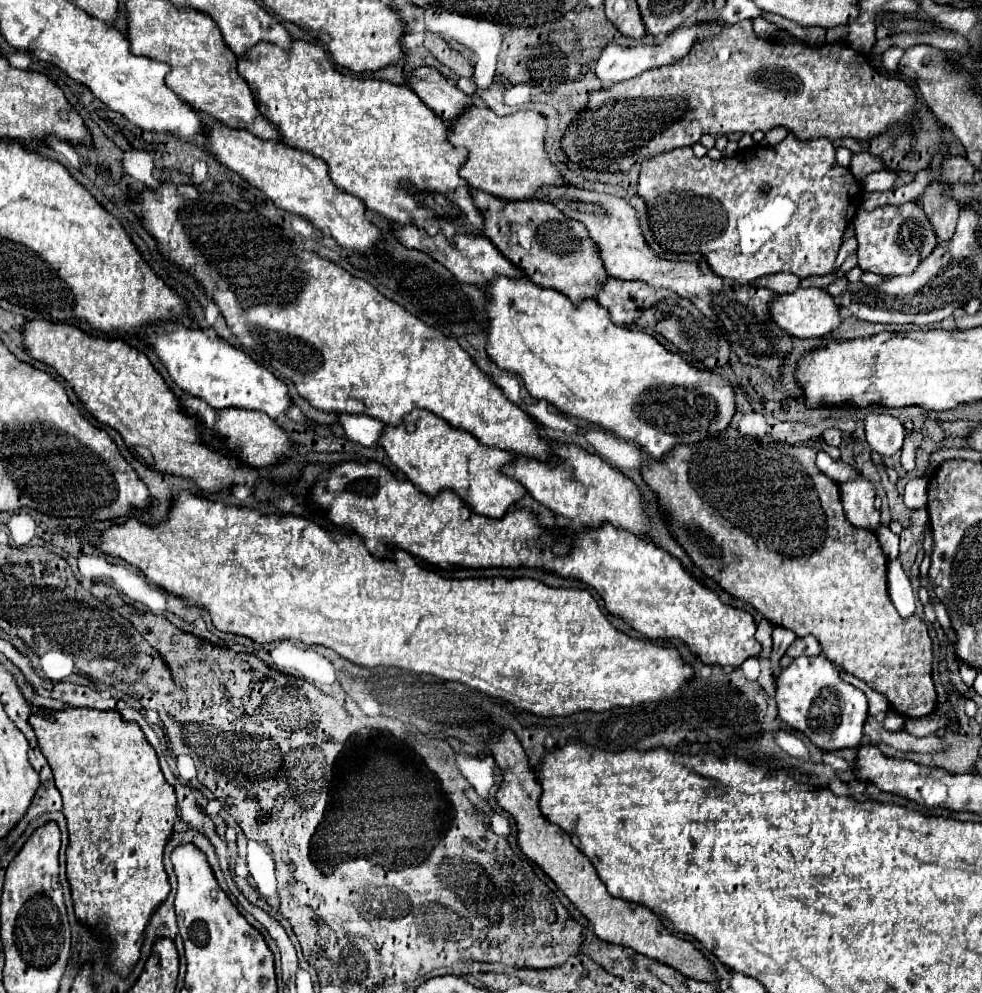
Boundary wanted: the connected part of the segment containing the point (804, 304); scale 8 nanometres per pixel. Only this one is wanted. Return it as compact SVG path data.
M797 288L791 294L775 296L775 300L771 302L771 316L795 338L823 338L843 324L839 304L833 300L831 294L821 288Z

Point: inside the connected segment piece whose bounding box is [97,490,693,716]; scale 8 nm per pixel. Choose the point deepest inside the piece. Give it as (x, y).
(551, 651)

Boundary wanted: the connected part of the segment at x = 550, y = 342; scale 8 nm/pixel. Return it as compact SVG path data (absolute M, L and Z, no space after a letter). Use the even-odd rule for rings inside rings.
M495 278L495 282L491 284L491 288L487 290L487 300L489 300L489 306L487 306L487 314L489 314L489 342L487 342L487 354L489 358L499 366L499 368L505 368L513 374L519 374L521 380L525 382L527 390L531 396L535 398L545 398L549 404L553 404L557 410L573 416L573 418L583 418L595 426L599 426L601 430L605 432L611 432L615 434L617 438L623 438L623 440L629 440L637 446L641 446L651 458L655 460L661 460L665 458L671 450L675 450L679 444L695 444L699 440L705 440L707 434L717 434L717 432L723 432L725 428L729 428L733 416L735 416L735 390L733 390L733 384L715 374L715 372L709 372L709 370L699 370L691 364L687 364L677 352L671 352L667 350L661 342L657 342L655 336L651 334L645 334L645 332L633 332L633 330L627 330L623 326L617 326L609 320L609 312L599 306L595 300L587 300L587 302L581 302L579 306L573 306L573 302L557 292L557 290L551 290L551 288L541 288L537 284L533 284L531 280L509 280L509 278Z

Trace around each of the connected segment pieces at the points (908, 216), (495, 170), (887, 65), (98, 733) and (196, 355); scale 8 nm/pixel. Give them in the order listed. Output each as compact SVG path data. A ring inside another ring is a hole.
M907 202L901 206L879 206L871 212L861 210L853 218L855 238L859 240L857 266L863 272L883 276L909 276L937 246L935 230L927 220L919 202Z
M471 106L459 120L451 122L451 144L461 144L469 150L467 164L461 168L461 176L475 190L483 190L501 200L533 200L541 186L571 186L559 168L547 158L545 152L545 132L547 116L539 112L515 112L511 116L497 116L489 106Z
M893 47L883 54L883 68L885 68L889 74L897 74L897 72L899 72L897 66L903 53L904 50L901 50L901 48Z
M43 708L29 716L29 724L35 730L39 748L47 758L57 790L63 796L63 814L69 828L67 880L75 902L75 914L81 922L107 928L103 932L113 942L113 952L109 956L111 964L121 976L127 976L139 960L143 930L151 912L171 890L163 868L163 846L171 836L173 822L177 818L175 790L167 784L159 768L157 754L149 746L139 724L123 720L119 712L91 708Z
M161 324L157 328L147 328L145 334L177 386L191 396L203 398L213 408L235 406L259 410L275 420L293 406L289 388L283 380L225 340L211 340L203 330L187 328L183 324Z

